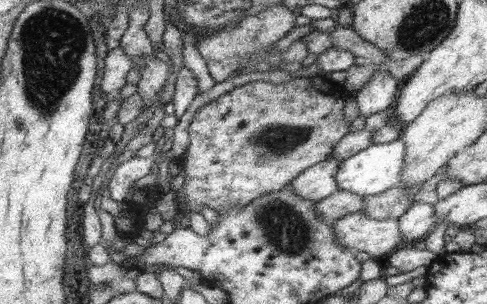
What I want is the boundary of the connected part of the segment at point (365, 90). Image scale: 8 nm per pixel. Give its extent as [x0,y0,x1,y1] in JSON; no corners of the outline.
[356,71,401,117]

